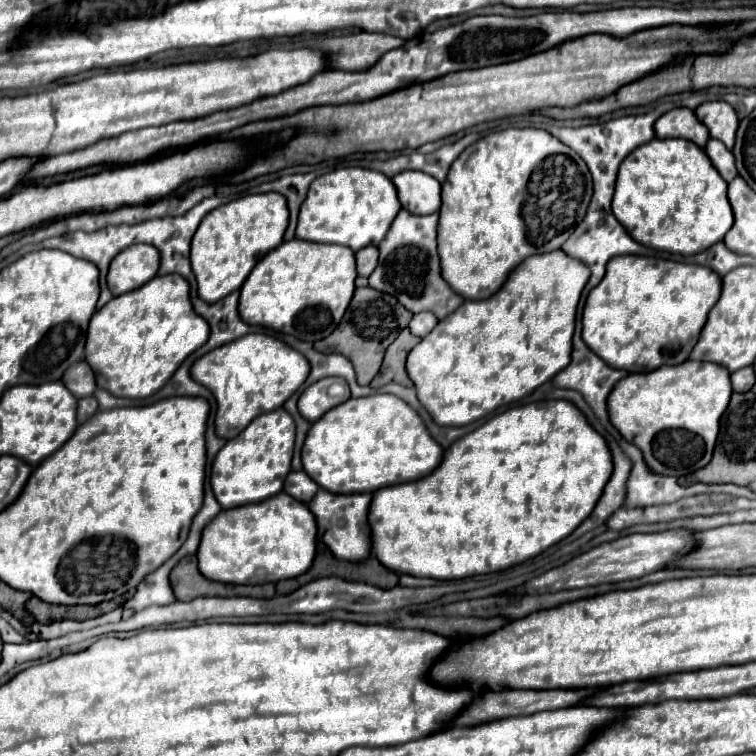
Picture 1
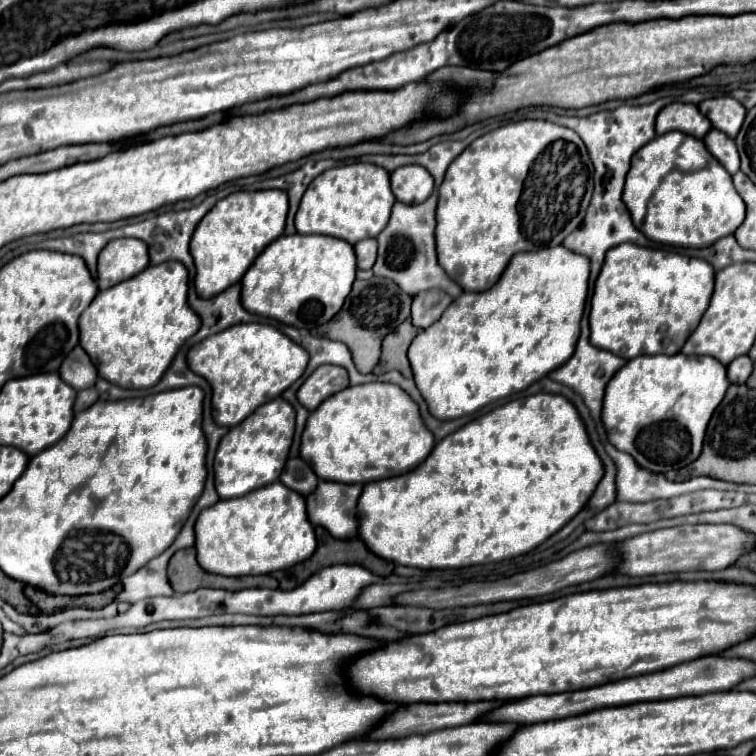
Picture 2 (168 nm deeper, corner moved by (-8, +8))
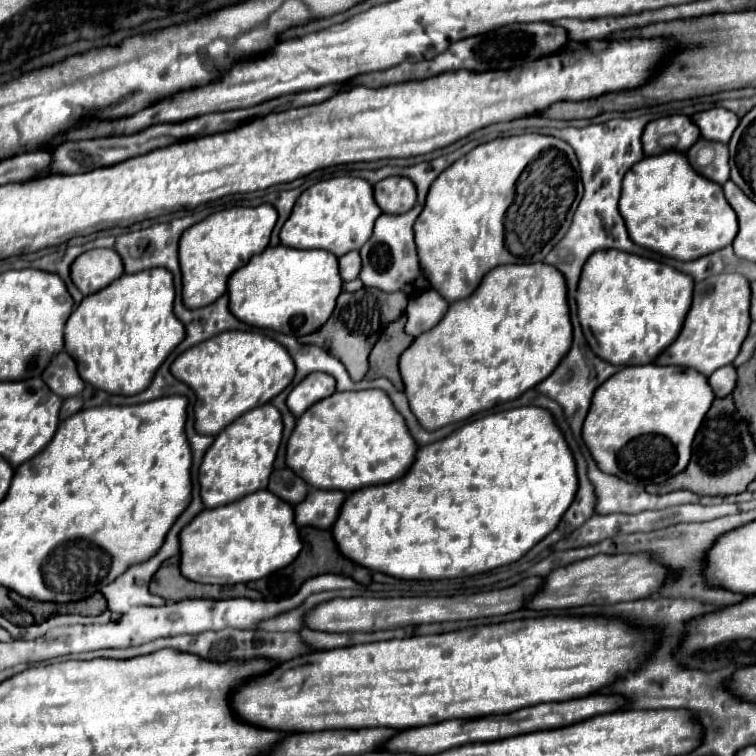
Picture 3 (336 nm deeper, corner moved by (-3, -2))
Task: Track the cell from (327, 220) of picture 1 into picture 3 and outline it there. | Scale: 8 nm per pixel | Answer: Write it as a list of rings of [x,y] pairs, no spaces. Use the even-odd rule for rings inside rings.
[[[352,176],[322,180],[304,190],[296,200],[292,214],[282,226],[280,244],[302,250],[322,248],[340,258],[350,250],[362,248],[362,244],[370,238],[374,222],[380,214],[380,208],[374,204],[372,186],[366,180]]]

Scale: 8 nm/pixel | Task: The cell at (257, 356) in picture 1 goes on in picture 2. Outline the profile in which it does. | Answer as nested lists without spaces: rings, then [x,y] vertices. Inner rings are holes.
[[[237,324],[193,346],[187,364],[213,388],[213,418],[219,426],[241,424],[255,408],[281,396],[307,368],[309,354],[269,324]]]

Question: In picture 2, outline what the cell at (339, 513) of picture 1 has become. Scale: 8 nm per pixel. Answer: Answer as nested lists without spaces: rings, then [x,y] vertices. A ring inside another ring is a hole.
[[[319,480],[313,494],[307,496],[307,514],[315,526],[323,526],[333,538],[347,540],[359,536],[357,500],[363,484],[335,484]]]

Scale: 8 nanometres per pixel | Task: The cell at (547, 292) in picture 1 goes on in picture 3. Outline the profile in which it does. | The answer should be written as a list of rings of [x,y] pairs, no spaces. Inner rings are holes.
[[[544,262],[498,266],[486,272],[478,290],[474,290],[470,298],[452,302],[438,326],[420,334],[400,354],[398,366],[404,380],[404,394],[420,426],[426,430],[438,430],[446,424],[466,420],[480,410],[488,410],[496,402],[514,400],[534,388],[542,378],[548,378],[554,372],[566,350],[570,350],[570,342],[572,324],[562,274]]]

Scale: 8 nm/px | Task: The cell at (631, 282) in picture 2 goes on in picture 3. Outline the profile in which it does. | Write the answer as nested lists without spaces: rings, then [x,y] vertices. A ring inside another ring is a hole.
[[[598,250],[582,266],[576,304],[590,348],[614,366],[650,364],[674,342],[692,302],[692,278],[672,266],[620,250]]]

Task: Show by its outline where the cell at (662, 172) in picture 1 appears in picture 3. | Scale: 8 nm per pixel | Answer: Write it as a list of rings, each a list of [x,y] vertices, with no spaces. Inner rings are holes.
[[[676,150],[646,156],[626,172],[618,210],[632,242],[682,262],[732,244],[738,232],[736,214],[724,198],[722,186],[694,172],[686,154]]]

